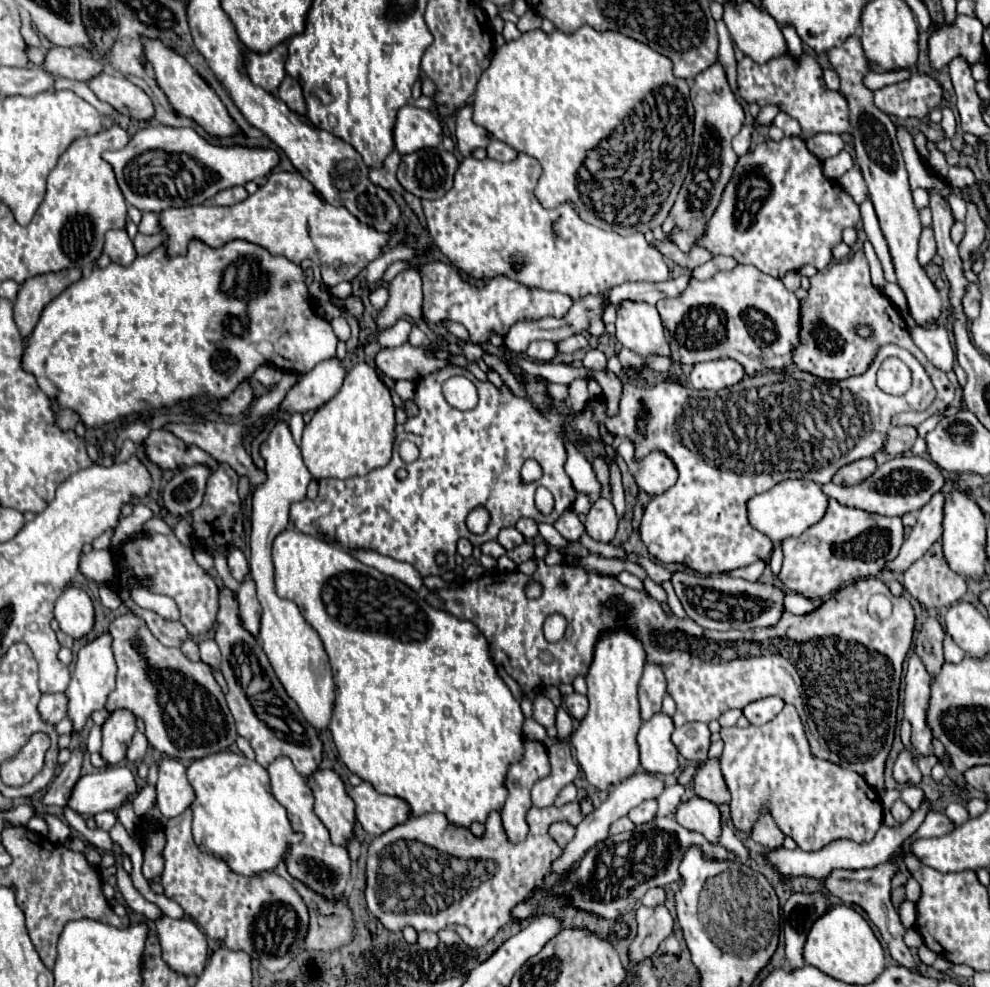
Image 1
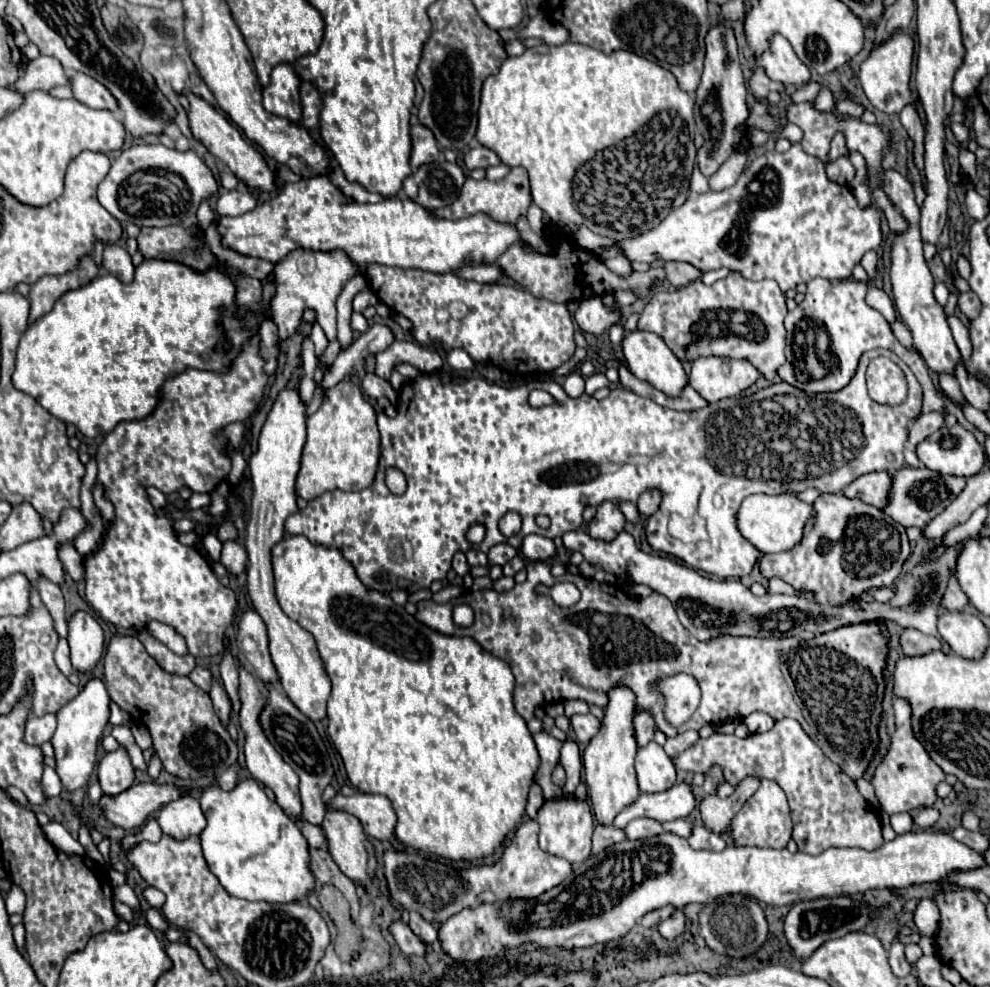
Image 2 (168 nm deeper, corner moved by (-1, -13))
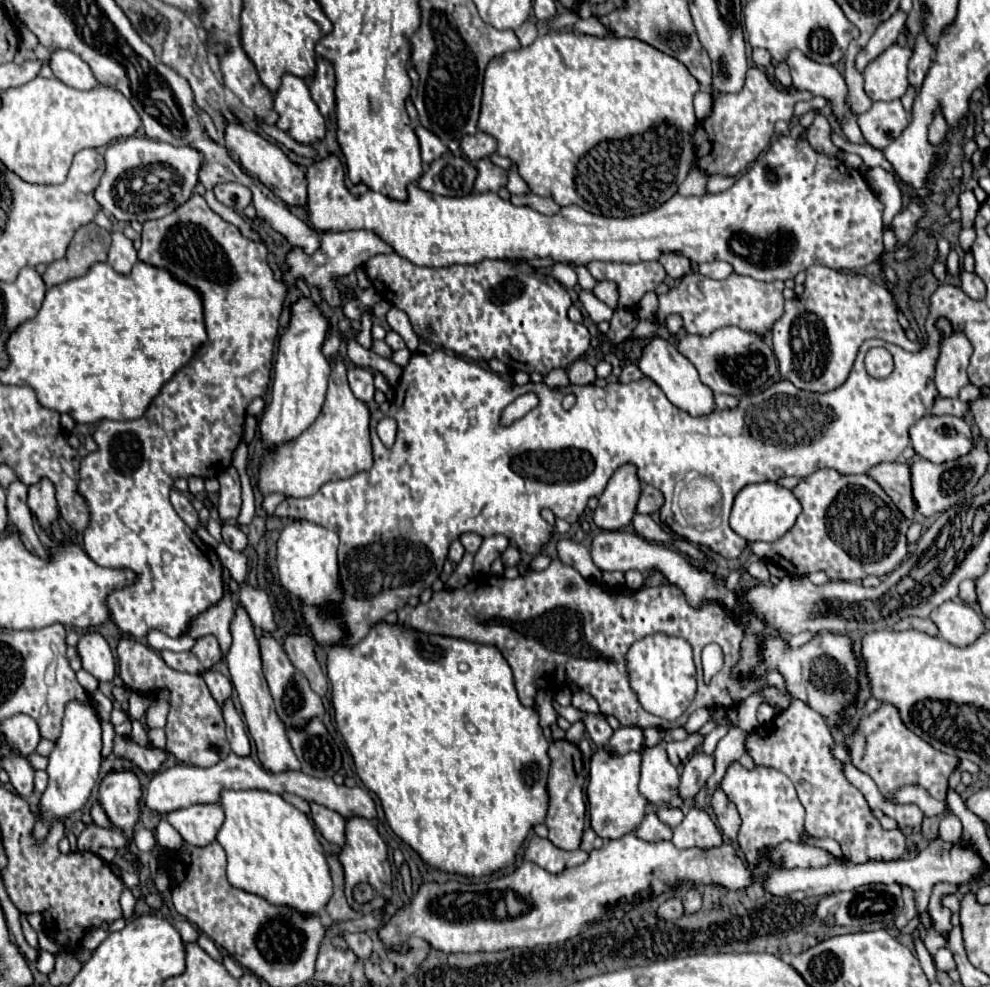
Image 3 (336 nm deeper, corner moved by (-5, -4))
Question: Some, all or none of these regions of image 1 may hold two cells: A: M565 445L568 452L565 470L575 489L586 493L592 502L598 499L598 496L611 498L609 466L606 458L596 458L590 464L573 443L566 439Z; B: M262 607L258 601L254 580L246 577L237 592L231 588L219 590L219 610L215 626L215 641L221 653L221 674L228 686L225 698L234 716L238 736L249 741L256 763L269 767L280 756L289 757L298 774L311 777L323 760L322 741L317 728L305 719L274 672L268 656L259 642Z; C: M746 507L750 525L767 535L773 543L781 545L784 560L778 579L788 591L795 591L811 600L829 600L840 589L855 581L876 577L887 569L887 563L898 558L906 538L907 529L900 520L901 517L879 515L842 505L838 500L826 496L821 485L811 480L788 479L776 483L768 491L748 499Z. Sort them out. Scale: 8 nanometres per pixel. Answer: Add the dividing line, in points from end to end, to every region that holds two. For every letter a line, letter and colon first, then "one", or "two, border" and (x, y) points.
A: two, border (591, 464), (601, 485), (601, 495)
B: two, border (234, 593), (239, 622), (258, 640)
C: two, border (829, 498), (824, 513), (814, 524), (808, 526), (798, 536), (788, 536), (780, 543)

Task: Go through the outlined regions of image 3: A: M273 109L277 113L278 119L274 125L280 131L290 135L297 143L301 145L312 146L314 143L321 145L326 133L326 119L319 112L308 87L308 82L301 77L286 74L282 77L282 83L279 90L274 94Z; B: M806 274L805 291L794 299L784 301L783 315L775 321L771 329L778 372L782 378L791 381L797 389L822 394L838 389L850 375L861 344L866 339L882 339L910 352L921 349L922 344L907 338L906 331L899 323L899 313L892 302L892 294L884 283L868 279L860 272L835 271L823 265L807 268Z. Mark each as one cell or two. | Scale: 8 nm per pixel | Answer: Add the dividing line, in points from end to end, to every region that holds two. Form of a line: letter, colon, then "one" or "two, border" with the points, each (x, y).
A: one
B: one

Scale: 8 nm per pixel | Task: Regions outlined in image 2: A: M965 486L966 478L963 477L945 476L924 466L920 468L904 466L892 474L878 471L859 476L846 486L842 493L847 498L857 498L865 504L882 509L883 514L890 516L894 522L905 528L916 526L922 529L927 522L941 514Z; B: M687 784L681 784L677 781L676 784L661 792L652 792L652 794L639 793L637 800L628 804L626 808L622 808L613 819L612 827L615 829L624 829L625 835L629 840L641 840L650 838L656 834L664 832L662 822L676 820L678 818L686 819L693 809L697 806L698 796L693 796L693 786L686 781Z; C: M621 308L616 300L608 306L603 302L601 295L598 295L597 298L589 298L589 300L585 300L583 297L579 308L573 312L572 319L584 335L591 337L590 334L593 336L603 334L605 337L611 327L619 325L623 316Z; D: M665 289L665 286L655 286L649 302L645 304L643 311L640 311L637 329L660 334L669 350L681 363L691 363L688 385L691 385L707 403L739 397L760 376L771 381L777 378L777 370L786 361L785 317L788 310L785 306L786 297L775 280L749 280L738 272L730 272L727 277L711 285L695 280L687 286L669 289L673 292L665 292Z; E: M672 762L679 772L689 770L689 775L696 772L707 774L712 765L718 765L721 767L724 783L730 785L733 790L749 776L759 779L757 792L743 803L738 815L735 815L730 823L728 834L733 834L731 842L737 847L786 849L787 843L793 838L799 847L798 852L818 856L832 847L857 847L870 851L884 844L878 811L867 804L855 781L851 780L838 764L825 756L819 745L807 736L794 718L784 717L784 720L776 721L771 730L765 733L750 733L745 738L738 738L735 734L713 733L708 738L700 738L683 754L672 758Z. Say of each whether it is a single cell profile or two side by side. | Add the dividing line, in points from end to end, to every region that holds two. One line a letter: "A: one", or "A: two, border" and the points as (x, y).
A: two, border (891, 474), (890, 488), (886, 503), (882, 509)
B: two, border (661, 822), (651, 817), (641, 816), (631, 819), (624, 826), (624, 829)
C: one
D: two, border (691, 363), (698, 356), (730, 356), (732, 358), (746, 359), (760, 375)
E: two, border (760, 781), (763, 778), (771, 779), (783, 791), (789, 809), (792, 837)

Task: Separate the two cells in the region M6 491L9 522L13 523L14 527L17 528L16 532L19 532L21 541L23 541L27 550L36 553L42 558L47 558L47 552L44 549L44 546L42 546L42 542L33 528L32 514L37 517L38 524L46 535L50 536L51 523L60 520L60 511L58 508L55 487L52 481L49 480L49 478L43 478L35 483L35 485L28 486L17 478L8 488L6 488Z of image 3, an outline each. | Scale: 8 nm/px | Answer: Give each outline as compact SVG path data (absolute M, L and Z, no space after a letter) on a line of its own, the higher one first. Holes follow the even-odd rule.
M17 478L6 488L6 491L9 522L17 528L16 532L19 532L21 541L27 550L42 558L47 558L47 552L33 528L32 511L27 504L29 486Z
M43 478L29 486L27 504L37 517L38 524L46 535L50 536L51 523L60 520L55 487L49 478Z

